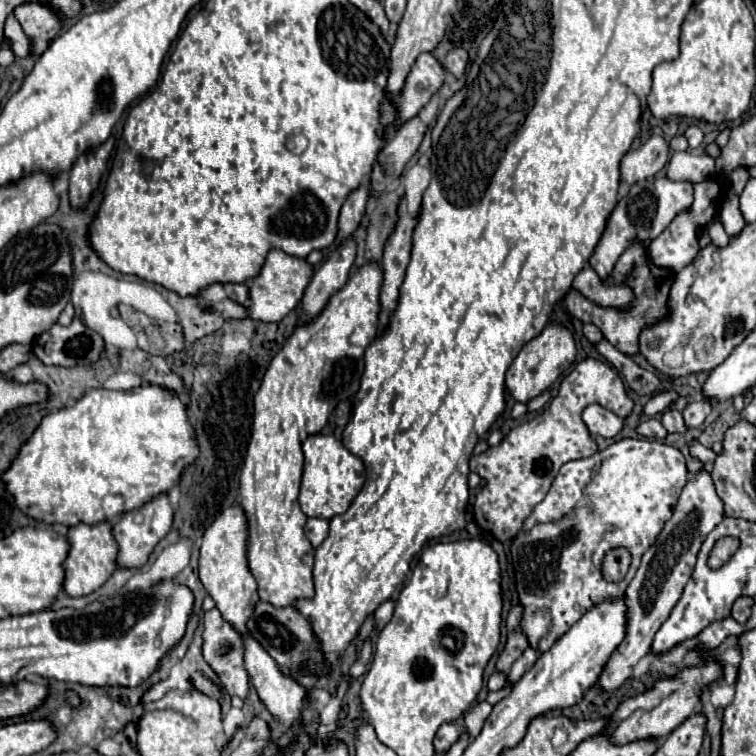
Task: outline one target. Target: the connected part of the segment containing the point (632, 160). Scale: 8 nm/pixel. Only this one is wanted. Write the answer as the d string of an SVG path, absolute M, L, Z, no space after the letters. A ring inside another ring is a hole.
M661 135L649 137L639 149L629 151L621 161L621 177L633 185L657 175L669 163L669 143Z

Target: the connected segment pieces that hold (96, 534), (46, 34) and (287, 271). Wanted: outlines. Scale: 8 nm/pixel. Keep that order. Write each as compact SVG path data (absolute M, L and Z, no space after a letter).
M107 521L99 525L79 523L69 529L67 541L69 541L69 555L63 561L63 569L65 569L63 589L69 597L89 595L97 591L109 579L109 575L117 569L117 561L115 561L117 545L115 545L115 539L111 537L111 525Z
M43 3L19 5L15 9L15 19L21 23L23 31L33 39L31 53L35 55L41 55L61 29L61 21L55 17L55 13L51 13L51 7Z
M273 249L267 255L261 275L249 283L249 297L251 297L251 305L247 307L249 317L257 319L257 321L265 321L265 323L281 321L289 311L293 311L301 303L303 293L305 293L313 273L315 273L315 267L307 259L291 257L279 249Z

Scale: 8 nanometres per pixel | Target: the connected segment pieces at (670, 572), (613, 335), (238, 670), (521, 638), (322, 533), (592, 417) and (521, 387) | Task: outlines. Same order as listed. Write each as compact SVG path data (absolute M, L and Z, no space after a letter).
M699 471L695 481L689 481L683 487L671 519L665 523L657 541L643 555L641 567L625 591L627 607L629 607L627 637L623 639L619 649L607 661L603 673L597 681L599 687L603 687L605 691L613 691L613 689L621 687L633 675L633 667L639 663L639 659L649 655L655 633L667 621L673 607L677 605L677 601L683 595L683 587L687 585L687 581L695 569L697 555L699 555L699 549L701 549L705 537L721 523L721 519L723 519L723 503L715 493L711 475L707 471Z
M635 239L631 241L631 245L625 249L625 253L619 257L613 273L607 277L605 285L607 287L629 287L635 295L635 299L631 301L629 307L601 307L589 299L585 299L579 291L571 289L569 295L565 295L563 299L563 309L569 311L573 317L581 319L583 323L593 323L599 327L599 331L603 333L603 337L621 353L625 355L637 355L639 353L639 333L645 331L647 327L663 321L669 315L669 289L675 281L675 271L671 269L663 269L663 267L655 267L647 247Z
M217 609L205 613L203 657L219 675L225 691L231 697L249 697L249 677L243 667L243 639L223 621Z
M517 627L517 629L511 631L509 637L507 637L507 645L505 645L505 649L501 651L501 655L499 655L499 659L497 659L497 671L507 673L507 671L511 669L511 665L515 663L515 659L517 659L525 649L527 649L527 637L525 637L525 633Z
M309 519L305 525L305 535L309 537L313 549L317 549L329 535L329 521L327 519Z
M589 405L583 411L583 421L589 427L591 435L599 435L605 439L615 437L623 429L623 419L601 405Z
M547 325L535 339L531 339L521 349L517 359L511 363L507 371L507 379L505 379L507 395L517 403L529 403L537 395L541 395L545 389L549 389L557 381L557 377L563 373L563 369L571 367L571 363L575 361L575 355L577 355L577 349L575 349L573 335L561 325Z

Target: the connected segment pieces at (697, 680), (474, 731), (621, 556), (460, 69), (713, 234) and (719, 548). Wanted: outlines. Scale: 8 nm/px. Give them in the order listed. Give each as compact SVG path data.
M703 665L703 669L685 669L679 677L663 679L643 695L631 697L619 705L609 717L603 735L611 737L615 745L627 745L635 739L663 739L675 731L687 717L691 717L699 705L699 691L715 677L715 665Z
M481 701L481 703L477 703L477 705L465 715L465 725L467 725L467 729L469 729L471 739L475 739L475 737L479 735L479 731L483 729L483 723L485 723L485 719L489 717L491 709L493 709L491 703Z
M613 547L601 561L601 571L607 581L621 581L631 565L631 553L625 547Z
M457 47L457 49L451 49L451 51L447 53L443 67L445 67L449 73L453 73L455 77L461 77L461 75L465 73L467 59L469 59L469 57L467 57L467 51L461 49L461 47Z
M715 215L715 217L707 223L707 233L709 233L709 237L711 237L711 241L713 241L715 245L727 245L727 241L729 241L729 235L725 233L719 215Z
M725 537L725 539L721 539L717 545L715 545L715 549L713 549L713 553L711 553L711 557L709 557L709 565L713 567L713 569L717 569L717 567L721 567L731 555L733 555L733 551L737 549L737 539L733 539L733 537Z

